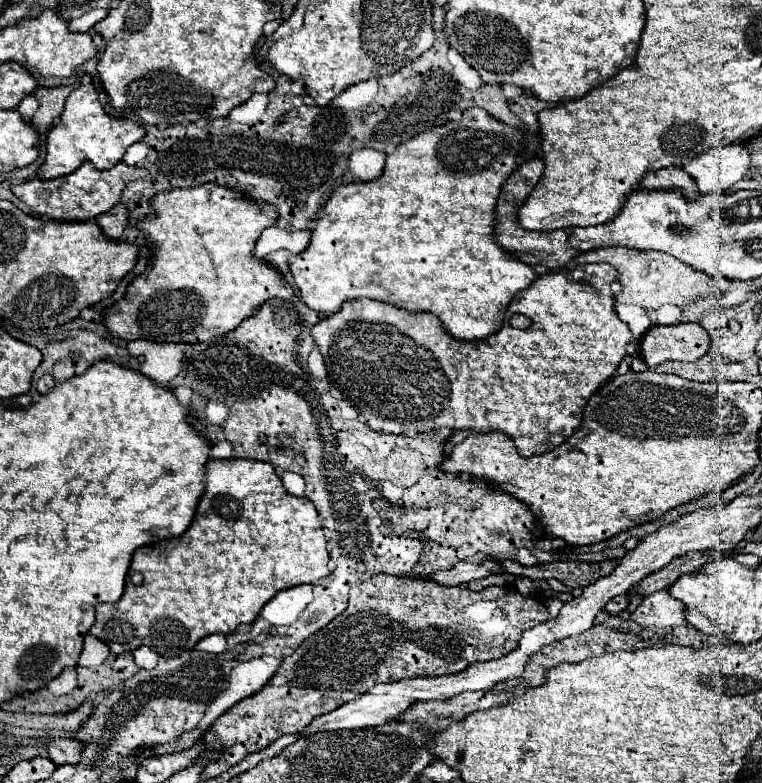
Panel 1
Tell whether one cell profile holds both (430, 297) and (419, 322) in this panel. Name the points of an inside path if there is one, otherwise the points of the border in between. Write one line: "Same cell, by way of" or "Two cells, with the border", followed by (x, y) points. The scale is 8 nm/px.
Two cells, with the border (370, 299), (385, 301), (408, 311), (427, 311), (433, 313), (452, 337), (471, 341)

